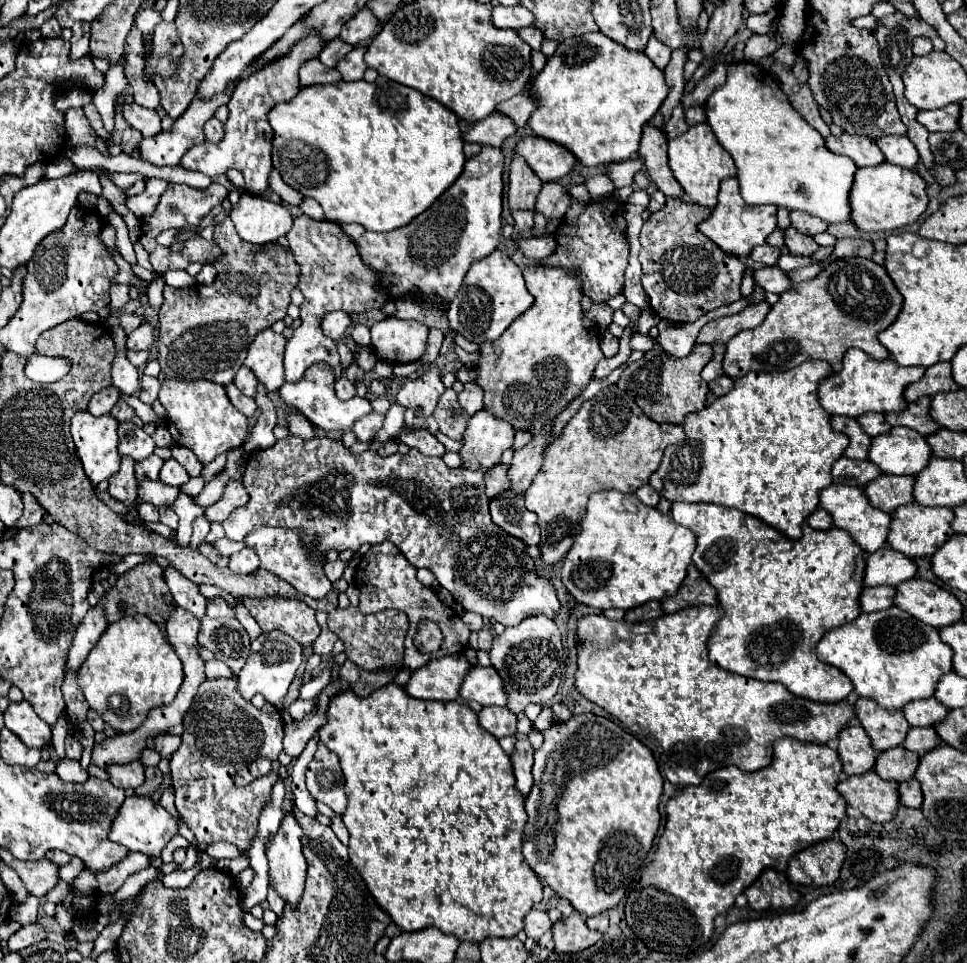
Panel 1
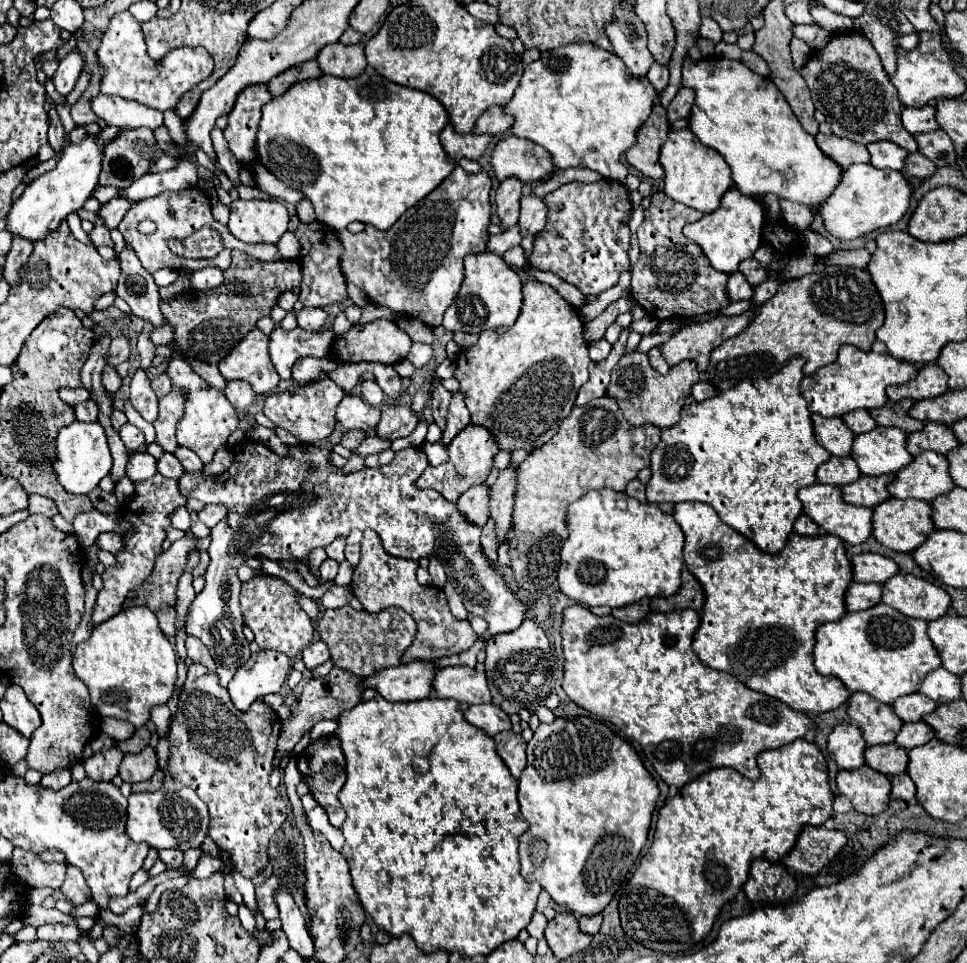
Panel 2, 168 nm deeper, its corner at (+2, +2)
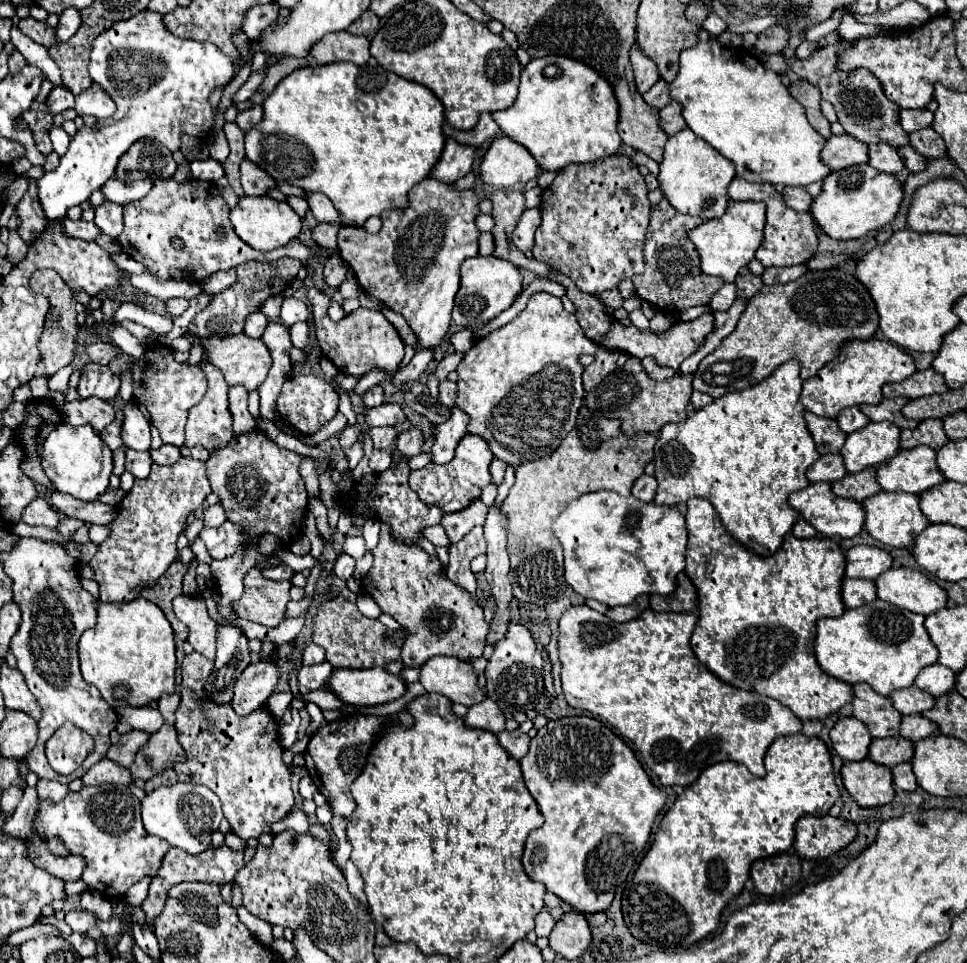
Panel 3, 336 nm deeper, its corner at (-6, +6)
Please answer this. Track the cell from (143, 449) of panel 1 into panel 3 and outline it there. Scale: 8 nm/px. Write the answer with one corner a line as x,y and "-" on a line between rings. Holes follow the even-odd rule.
132,402
124,406
122,440
124,440
124,446
132,450
150,450
150,422

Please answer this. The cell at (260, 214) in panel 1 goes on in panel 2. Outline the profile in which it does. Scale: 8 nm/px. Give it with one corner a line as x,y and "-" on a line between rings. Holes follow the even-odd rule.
234,200
228,230
246,244
276,244
288,230
288,210
278,200

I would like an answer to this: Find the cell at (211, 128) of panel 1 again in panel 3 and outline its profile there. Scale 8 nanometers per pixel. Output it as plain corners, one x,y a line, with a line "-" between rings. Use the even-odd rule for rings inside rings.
244,158
240,164
240,182
248,196
262,196
268,188
276,186
276,182
248,158

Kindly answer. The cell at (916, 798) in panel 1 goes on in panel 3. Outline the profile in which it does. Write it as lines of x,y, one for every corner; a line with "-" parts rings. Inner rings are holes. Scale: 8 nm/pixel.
898,764
898,766
894,766
892,774
894,774
896,788
906,790
906,792
912,792
912,790
918,788
918,782
916,782
916,776
914,776
910,764

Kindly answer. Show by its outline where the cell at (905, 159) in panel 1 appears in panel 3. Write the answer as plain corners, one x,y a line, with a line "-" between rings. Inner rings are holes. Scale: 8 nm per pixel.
888,142
872,144
872,146
868,146
868,150
870,150
868,164
872,164
876,170
888,172
888,174
902,172
904,160
898,156
898,150
894,146
888,146

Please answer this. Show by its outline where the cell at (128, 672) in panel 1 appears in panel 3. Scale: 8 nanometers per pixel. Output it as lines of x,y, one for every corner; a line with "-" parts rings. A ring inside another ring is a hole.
144,600
120,604
98,604
98,620
92,630
86,630
78,644
80,670
86,682
94,684
112,708
150,706
162,694
176,690
176,650
174,632
164,612

